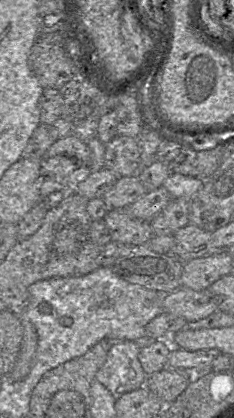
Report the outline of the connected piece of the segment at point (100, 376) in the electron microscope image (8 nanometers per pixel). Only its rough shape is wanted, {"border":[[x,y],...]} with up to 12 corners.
{"border":[[115,342],[96,380],[117,400],[146,384],[141,344]]}

